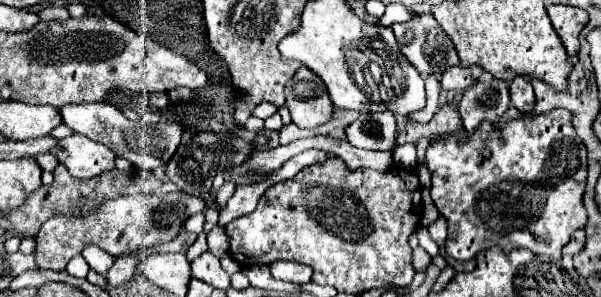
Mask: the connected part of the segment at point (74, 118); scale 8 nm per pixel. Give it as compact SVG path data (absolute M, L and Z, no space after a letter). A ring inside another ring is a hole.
M105 103L65 105L59 109L59 113L63 117L63 123L71 131L87 135L89 139L107 145L117 157L125 157L145 171L161 169L179 147L179 141L187 129L185 125L179 125L179 121L161 121L157 125L143 123L143 121L129 121L117 107L105 105Z

